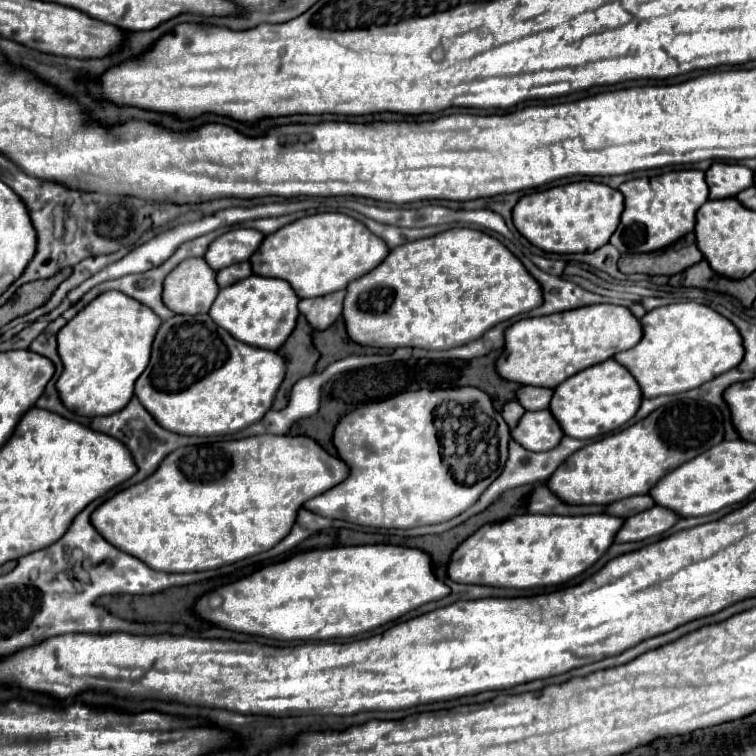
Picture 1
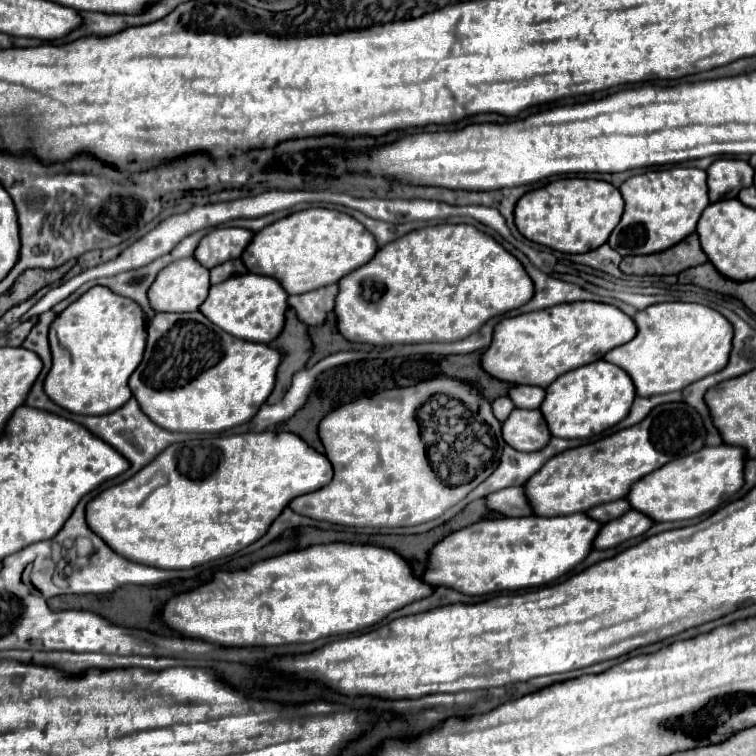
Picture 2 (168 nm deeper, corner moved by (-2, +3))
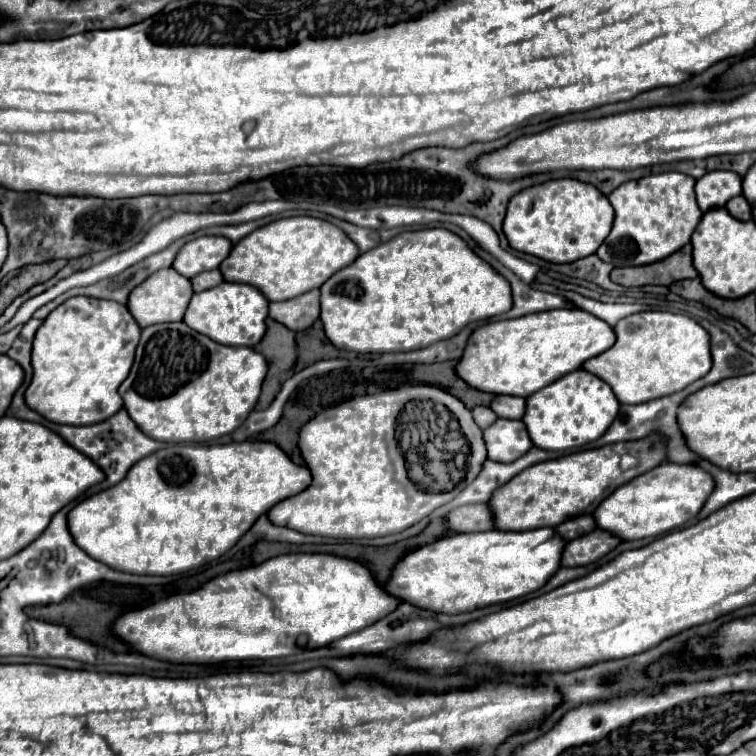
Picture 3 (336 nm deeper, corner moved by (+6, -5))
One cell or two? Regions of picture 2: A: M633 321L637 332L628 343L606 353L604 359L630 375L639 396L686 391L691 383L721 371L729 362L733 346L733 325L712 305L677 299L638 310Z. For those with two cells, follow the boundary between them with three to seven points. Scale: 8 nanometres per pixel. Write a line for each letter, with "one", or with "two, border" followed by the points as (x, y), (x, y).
A: one

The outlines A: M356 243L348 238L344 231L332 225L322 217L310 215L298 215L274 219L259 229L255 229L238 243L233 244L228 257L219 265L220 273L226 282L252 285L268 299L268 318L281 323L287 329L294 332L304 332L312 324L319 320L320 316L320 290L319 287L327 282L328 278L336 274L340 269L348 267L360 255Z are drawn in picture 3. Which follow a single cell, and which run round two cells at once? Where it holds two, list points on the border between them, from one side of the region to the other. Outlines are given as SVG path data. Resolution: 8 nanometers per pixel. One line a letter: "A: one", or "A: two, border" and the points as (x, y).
A: two, border (318, 289), (307, 290), (285, 300), (269, 302)

